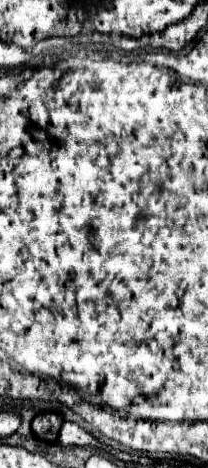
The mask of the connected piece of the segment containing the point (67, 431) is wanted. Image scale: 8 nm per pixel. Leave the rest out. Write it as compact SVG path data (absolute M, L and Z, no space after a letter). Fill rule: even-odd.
M64 423L62 429L60 429L60 435L58 435L58 443L60 445L78 445L78 447L84 447L84 445L90 445L90 447L100 447L100 441L94 439L88 431L84 431L82 427L74 425L74 423Z

